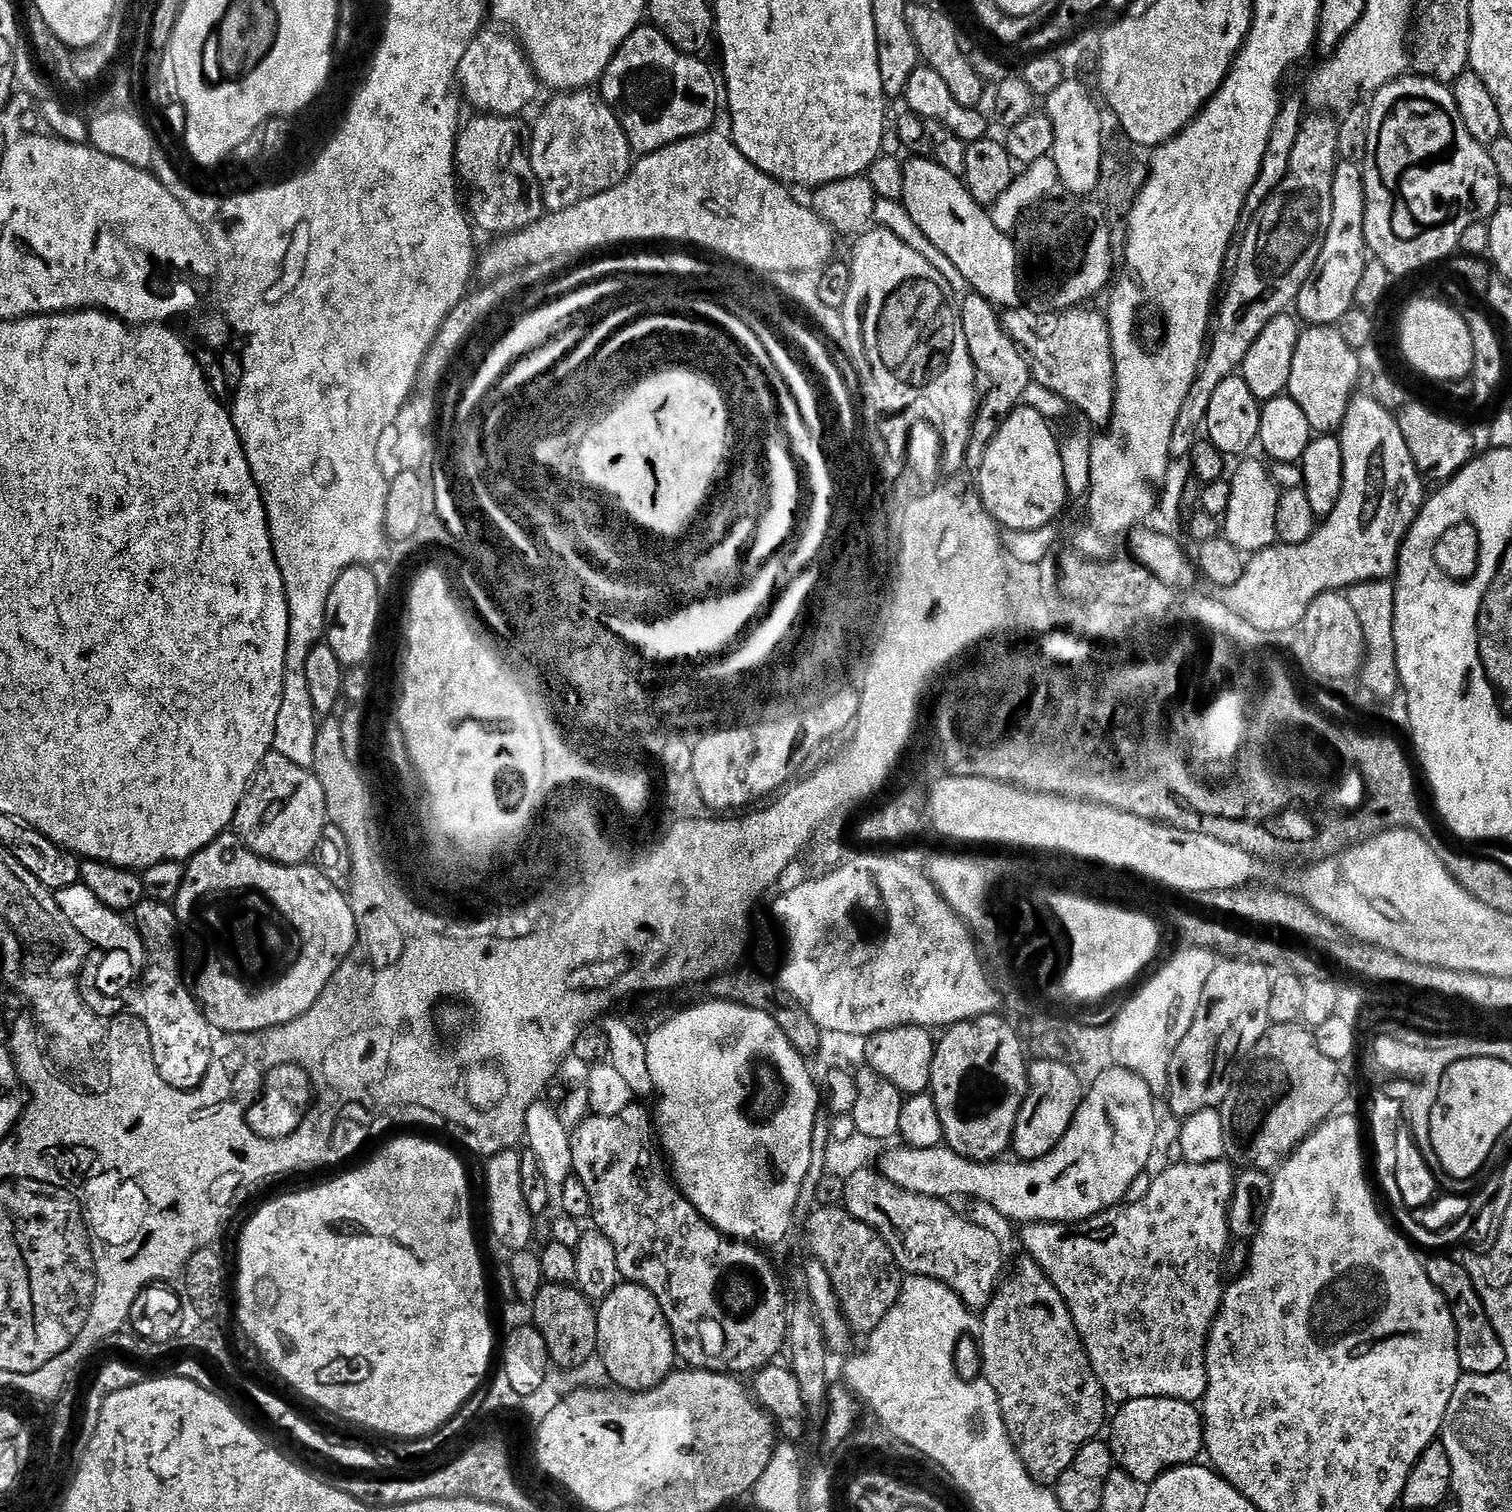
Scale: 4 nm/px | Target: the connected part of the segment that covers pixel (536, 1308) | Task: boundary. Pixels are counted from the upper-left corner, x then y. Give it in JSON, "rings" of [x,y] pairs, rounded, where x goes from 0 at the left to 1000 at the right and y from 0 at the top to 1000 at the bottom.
{"rings":[[[360,849],[355,858],[351,863],[351,875],[354,876],[361,888],[364,901],[367,904],[378,905],[385,903],[391,897],[395,896],[396,892],[396,867],[392,860],[387,858],[383,852],[375,849]]]}

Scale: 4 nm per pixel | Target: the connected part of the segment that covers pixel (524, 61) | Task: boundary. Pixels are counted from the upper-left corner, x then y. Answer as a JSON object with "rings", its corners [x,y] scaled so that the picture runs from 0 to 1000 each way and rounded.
{"rings":[[[317,20],[308,32],[300,52],[304,60],[306,60],[306,67],[315,71],[317,75],[340,78],[354,66],[357,55],[343,27],[331,21]]]}

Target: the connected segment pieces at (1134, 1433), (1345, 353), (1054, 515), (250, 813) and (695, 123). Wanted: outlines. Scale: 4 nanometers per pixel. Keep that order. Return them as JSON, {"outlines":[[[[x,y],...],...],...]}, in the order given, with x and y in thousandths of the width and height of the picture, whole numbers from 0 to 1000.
{"outlines":[[[[753,925],[746,926],[737,932],[738,937],[735,937],[735,952],[734,957],[737,966],[742,973],[755,982],[759,983],[775,971],[780,971],[782,968],[788,968],[791,962],[796,960],[796,940],[795,934],[791,929],[785,929],[776,925]]],[[[868,215],[860,219],[856,231],[851,261],[860,269],[868,286],[882,288],[886,285],[899,251],[899,237],[899,233],[890,228],[884,216]]],[[[673,269],[670,270],[669,274],[667,274],[665,277],[658,284],[657,288],[655,289],[657,291],[654,292],[653,297],[651,299],[651,305],[649,305],[648,308],[647,308],[647,315],[657,315],[657,321],[659,321],[657,324],[660,324],[660,325],[657,325],[657,327],[660,327],[660,328],[656,331],[656,335],[655,335],[654,340],[662,350],[669,350],[671,351],[676,352],[687,351],[688,349],[692,349],[695,347],[696,345],[698,345],[698,343],[703,340],[704,335],[705,335],[706,333],[708,333],[705,317],[703,315],[702,300],[701,300],[702,292],[700,290],[698,291],[698,287],[696,286],[696,283],[696,281],[694,278],[692,276],[690,276],[687,271],[681,271],[678,269]]],[[[181,496],[172,505],[172,509],[170,509],[164,524],[157,533],[155,550],[161,560],[175,569],[180,569],[183,571],[202,571],[210,565],[214,549],[217,546],[216,522],[213,522],[213,517],[210,517],[208,510],[206,508],[194,507],[192,501],[187,501],[187,499]]],[[[424,17],[417,22],[417,25],[414,25],[414,28],[411,28],[410,32],[406,36],[406,38],[403,41],[403,44],[399,47],[396,55],[397,63],[399,67],[407,74],[407,77],[409,79],[409,82],[412,85],[412,87],[415,90],[415,93],[417,94],[418,100],[420,103],[429,103],[439,99],[440,97],[444,96],[449,93],[453,93],[457,90],[463,90],[464,88],[469,87],[472,84],[471,82],[474,79],[474,61],[475,63],[475,50],[470,48],[467,43],[463,40],[464,38],[460,36],[456,36],[454,34],[450,34],[444,28],[440,25],[433,17]]]]}

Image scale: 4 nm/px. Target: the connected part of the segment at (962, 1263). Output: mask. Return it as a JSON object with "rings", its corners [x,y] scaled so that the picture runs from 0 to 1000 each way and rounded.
{"rings":[[[573,772],[559,780],[557,796],[562,804],[567,806],[567,808],[573,808],[573,811],[577,812],[585,819],[586,824],[589,824],[591,829],[593,837],[599,842],[614,844],[623,848],[631,853],[635,860],[644,868],[650,867],[656,860],[660,851],[660,846],[663,843],[661,841],[664,839],[664,828],[661,826],[661,820],[655,813],[650,812],[643,807],[637,807],[629,799],[627,794],[620,794],[618,791],[610,791],[602,787],[597,787],[597,784],[591,784],[591,782],[589,782],[581,774]]]}

